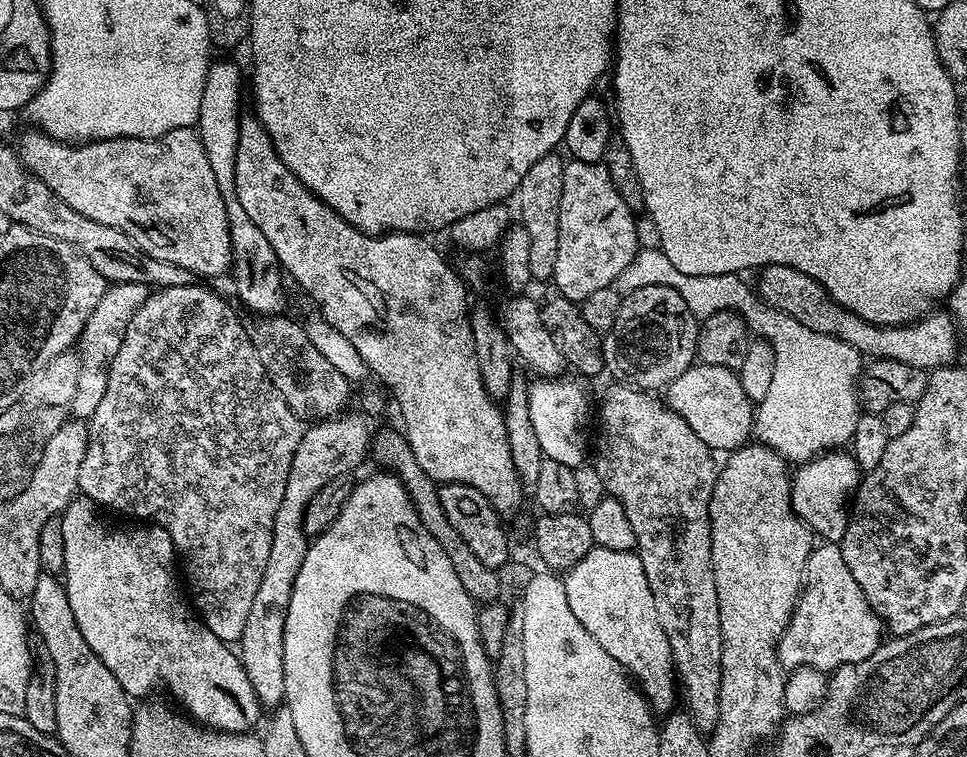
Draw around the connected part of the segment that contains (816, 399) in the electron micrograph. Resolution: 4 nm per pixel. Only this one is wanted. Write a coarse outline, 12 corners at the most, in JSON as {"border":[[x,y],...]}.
{"border":[[641,247],[614,287],[739,312],[774,350],[755,435],[790,462],[847,445],[861,352],[767,307],[736,274]]}

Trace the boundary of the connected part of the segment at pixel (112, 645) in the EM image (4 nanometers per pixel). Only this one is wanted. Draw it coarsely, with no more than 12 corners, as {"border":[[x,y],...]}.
{"border":[[58,517],[64,594],[129,697],[169,688],[197,725],[262,709],[190,611],[159,526]]}

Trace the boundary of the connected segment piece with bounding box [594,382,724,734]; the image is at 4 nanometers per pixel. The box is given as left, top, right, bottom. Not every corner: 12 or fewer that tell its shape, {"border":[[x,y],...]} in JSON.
{"border":[[616,382],[594,457],[634,526],[683,699],[718,724],[718,460]]}

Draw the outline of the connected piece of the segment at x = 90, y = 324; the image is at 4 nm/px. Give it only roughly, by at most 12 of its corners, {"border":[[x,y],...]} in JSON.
{"border":[[146,284],[105,290],[78,339],[80,369],[70,405],[91,418]]}

